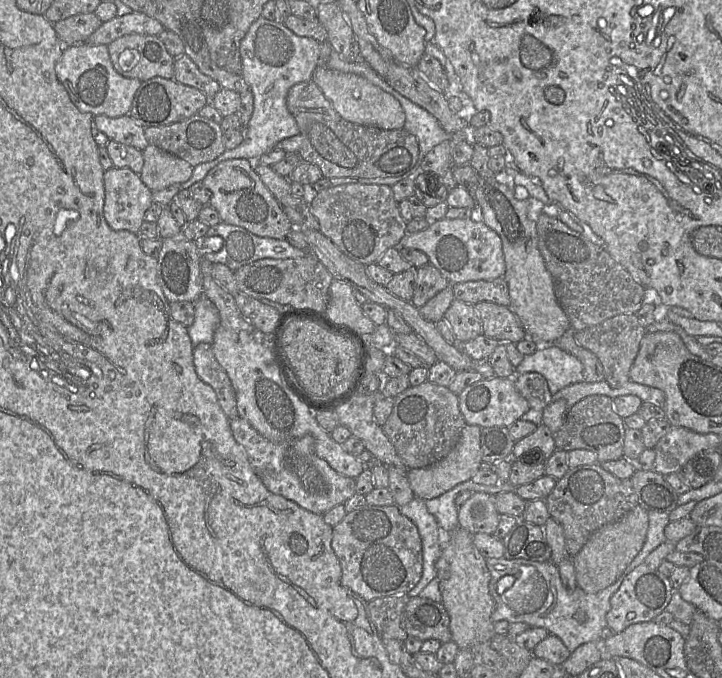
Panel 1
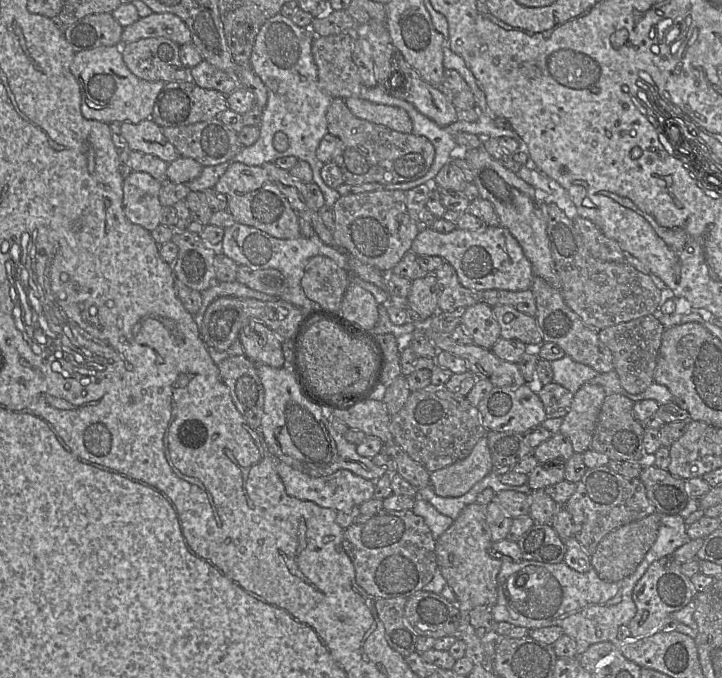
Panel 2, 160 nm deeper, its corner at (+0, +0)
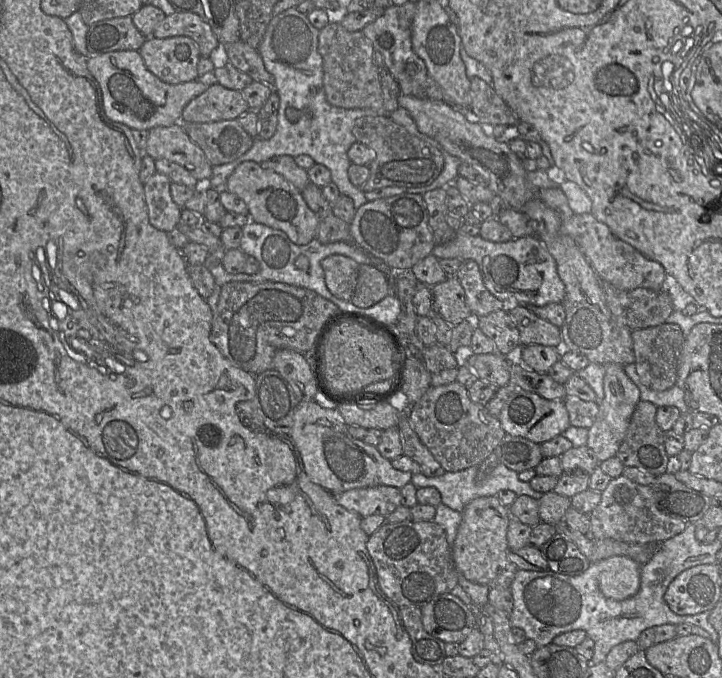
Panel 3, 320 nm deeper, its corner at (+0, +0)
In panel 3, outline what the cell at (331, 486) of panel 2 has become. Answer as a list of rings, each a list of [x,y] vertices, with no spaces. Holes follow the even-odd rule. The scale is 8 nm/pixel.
[[[389,486],[358,488],[332,494],[338,504],[362,518],[373,514],[387,516],[402,505],[400,489]]]

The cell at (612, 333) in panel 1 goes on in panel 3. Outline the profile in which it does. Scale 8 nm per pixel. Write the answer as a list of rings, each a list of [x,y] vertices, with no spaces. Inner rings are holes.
[[[675,323],[663,324],[635,329],[632,331],[634,364],[640,382],[647,388],[663,391],[673,387],[677,380],[679,355],[685,341],[681,327]]]

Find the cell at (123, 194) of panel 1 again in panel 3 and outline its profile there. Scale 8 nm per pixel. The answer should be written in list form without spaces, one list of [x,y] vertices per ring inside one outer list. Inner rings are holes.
[[[158,172],[144,183],[149,222],[156,229],[166,233],[177,228],[182,211],[172,199],[171,183],[169,177]]]

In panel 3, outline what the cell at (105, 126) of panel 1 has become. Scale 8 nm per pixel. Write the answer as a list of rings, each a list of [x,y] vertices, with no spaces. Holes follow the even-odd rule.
[[[182,123],[150,129],[143,154],[184,167],[200,183],[206,183],[212,176],[213,166],[203,151],[191,141]]]

